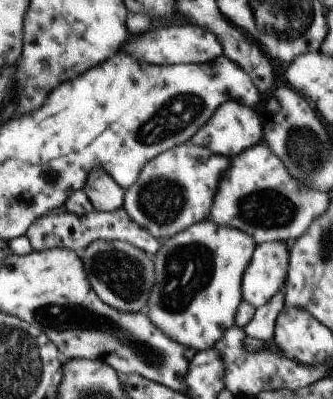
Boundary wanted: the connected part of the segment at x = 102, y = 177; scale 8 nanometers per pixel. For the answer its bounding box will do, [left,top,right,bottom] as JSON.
[81,168,123,212]

